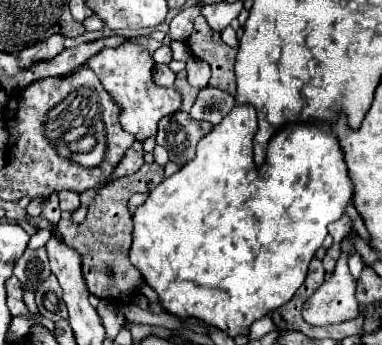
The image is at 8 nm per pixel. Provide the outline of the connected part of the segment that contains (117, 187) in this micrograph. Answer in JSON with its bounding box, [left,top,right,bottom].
[57,162,163,302]

